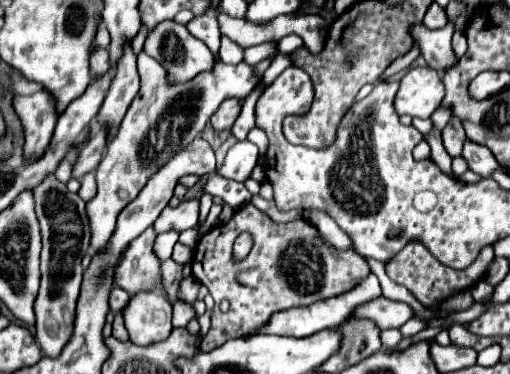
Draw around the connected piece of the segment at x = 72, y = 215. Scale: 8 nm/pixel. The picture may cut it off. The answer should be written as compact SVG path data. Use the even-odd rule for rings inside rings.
M53 174L45 176L35 188L35 214L41 224L43 250L41 250L41 288L35 300L35 316L37 316L37 342L49 357L61 354L67 338L71 338L73 320L75 320L75 304L79 298L79 288L83 280L81 258L89 250L89 230L87 230L87 214L85 202L67 190L63 182L59 182Z

